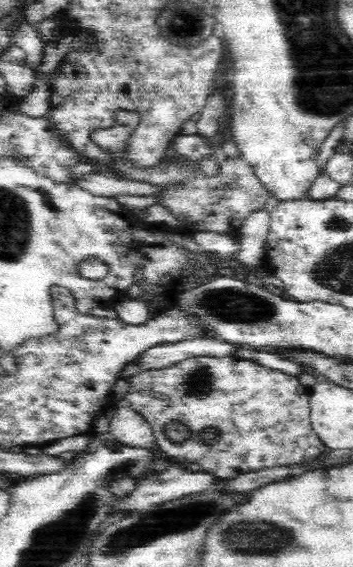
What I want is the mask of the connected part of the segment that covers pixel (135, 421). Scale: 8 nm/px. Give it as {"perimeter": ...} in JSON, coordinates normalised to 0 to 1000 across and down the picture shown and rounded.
{"perimeter":[[[329,716],[312,727],[312,765],[334,781],[422,794],[442,778],[428,751],[377,720]]]}

